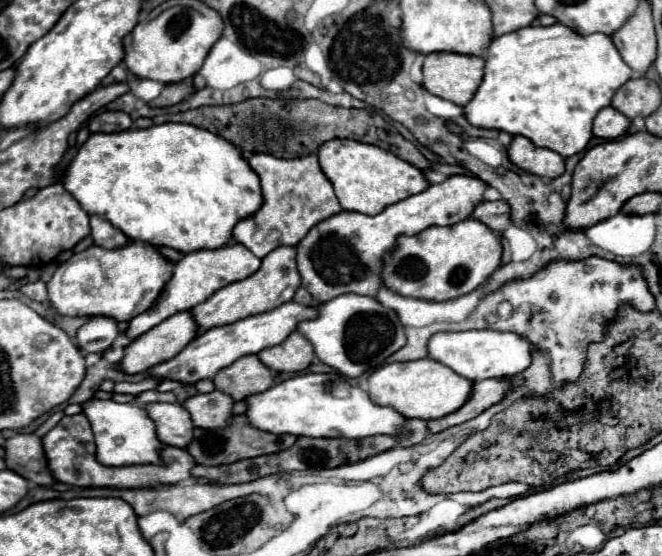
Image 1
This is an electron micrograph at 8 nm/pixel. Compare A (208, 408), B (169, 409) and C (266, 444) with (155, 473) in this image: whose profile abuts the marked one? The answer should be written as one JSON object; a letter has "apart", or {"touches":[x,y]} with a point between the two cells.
{"A":"apart","B":{"touches":[174,446]},"C":{"touches":[190,455]}}

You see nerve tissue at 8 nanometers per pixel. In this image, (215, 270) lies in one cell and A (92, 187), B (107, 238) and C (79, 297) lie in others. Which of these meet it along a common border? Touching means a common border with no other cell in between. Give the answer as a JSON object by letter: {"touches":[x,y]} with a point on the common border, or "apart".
{"A":{"touches":[207,248]},"B":"apart","C":{"touches":[158,296]}}

